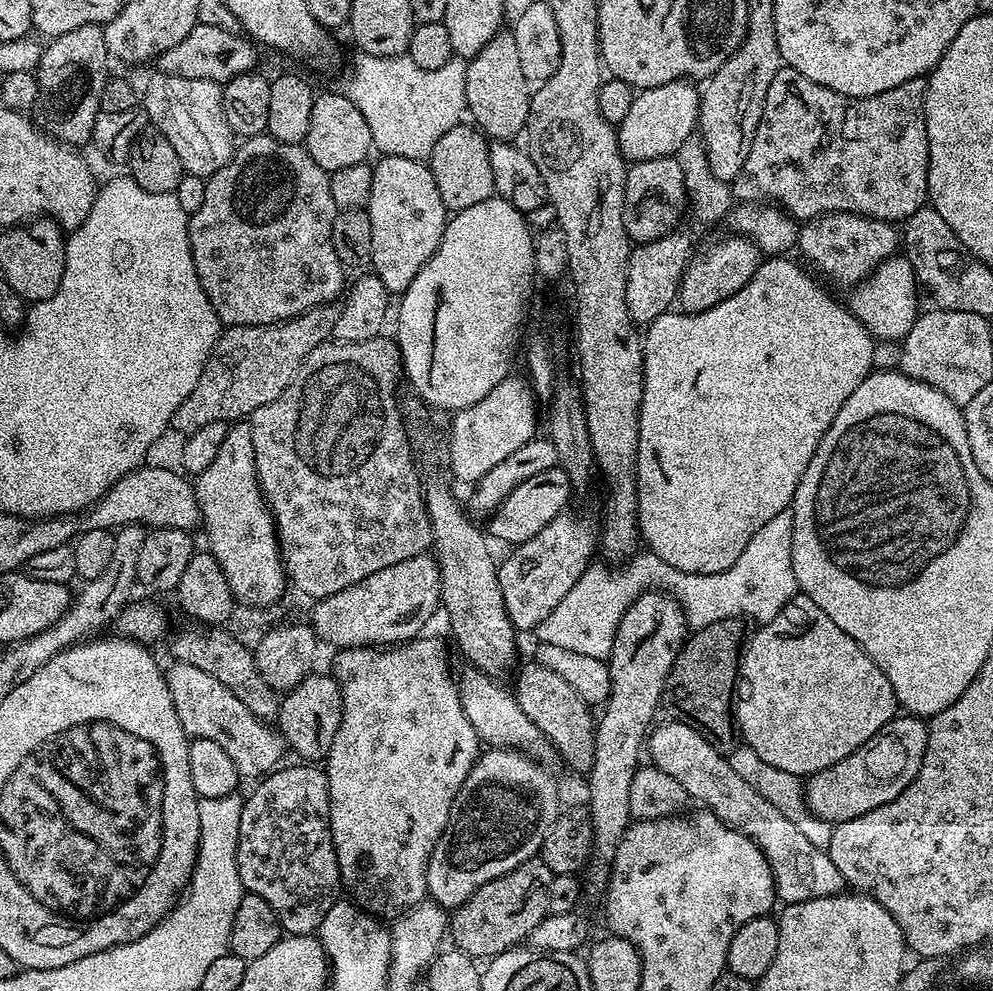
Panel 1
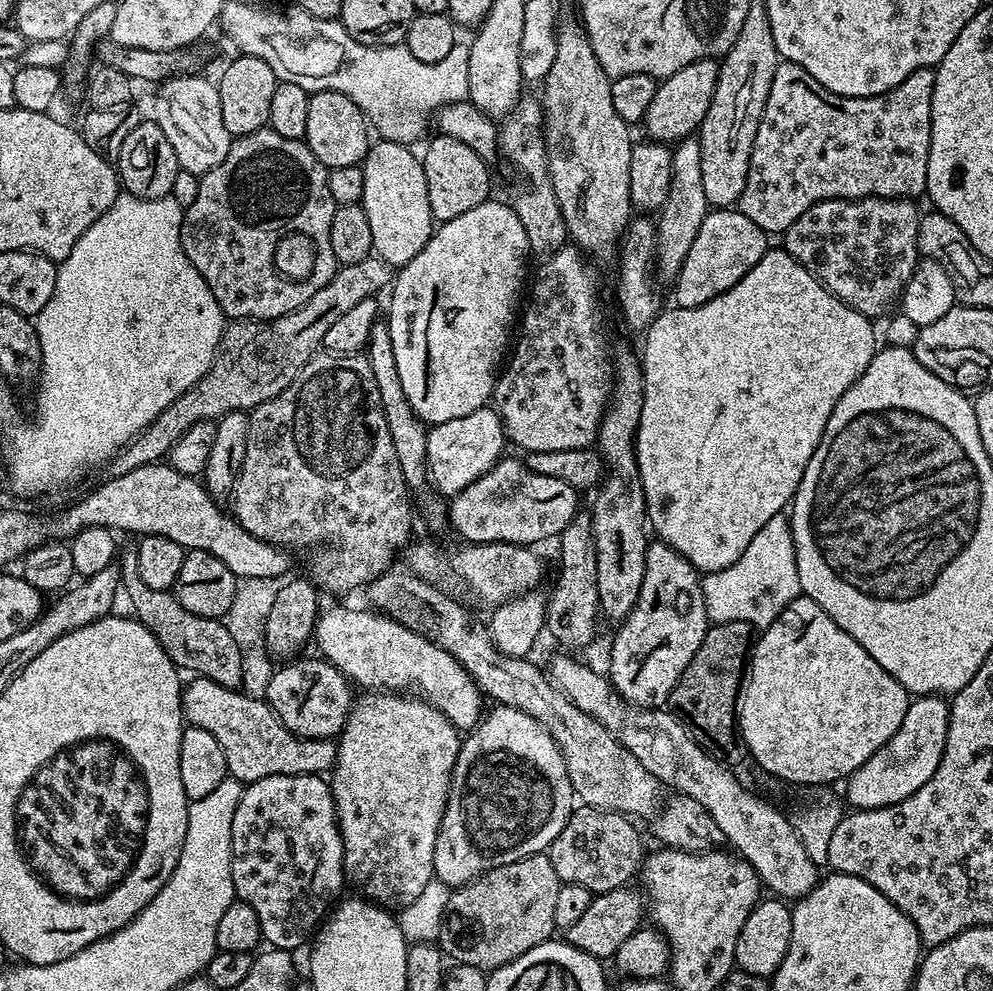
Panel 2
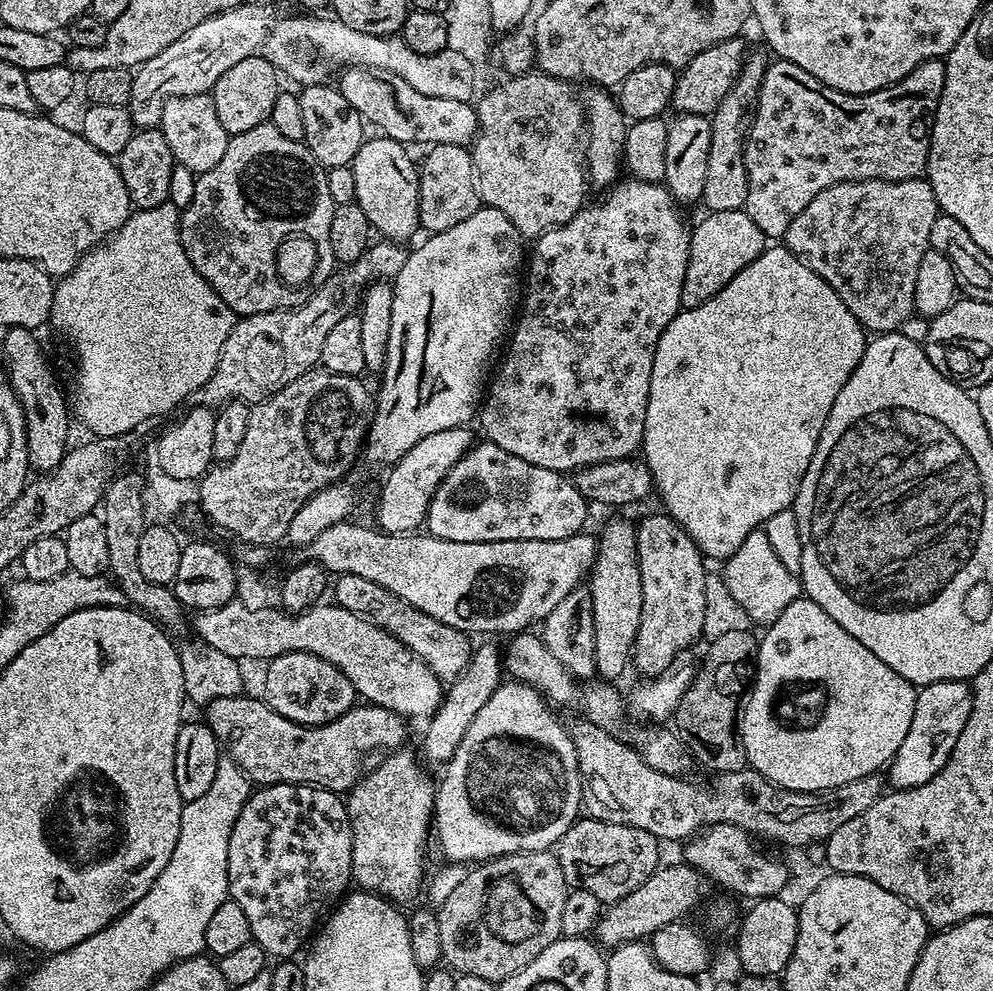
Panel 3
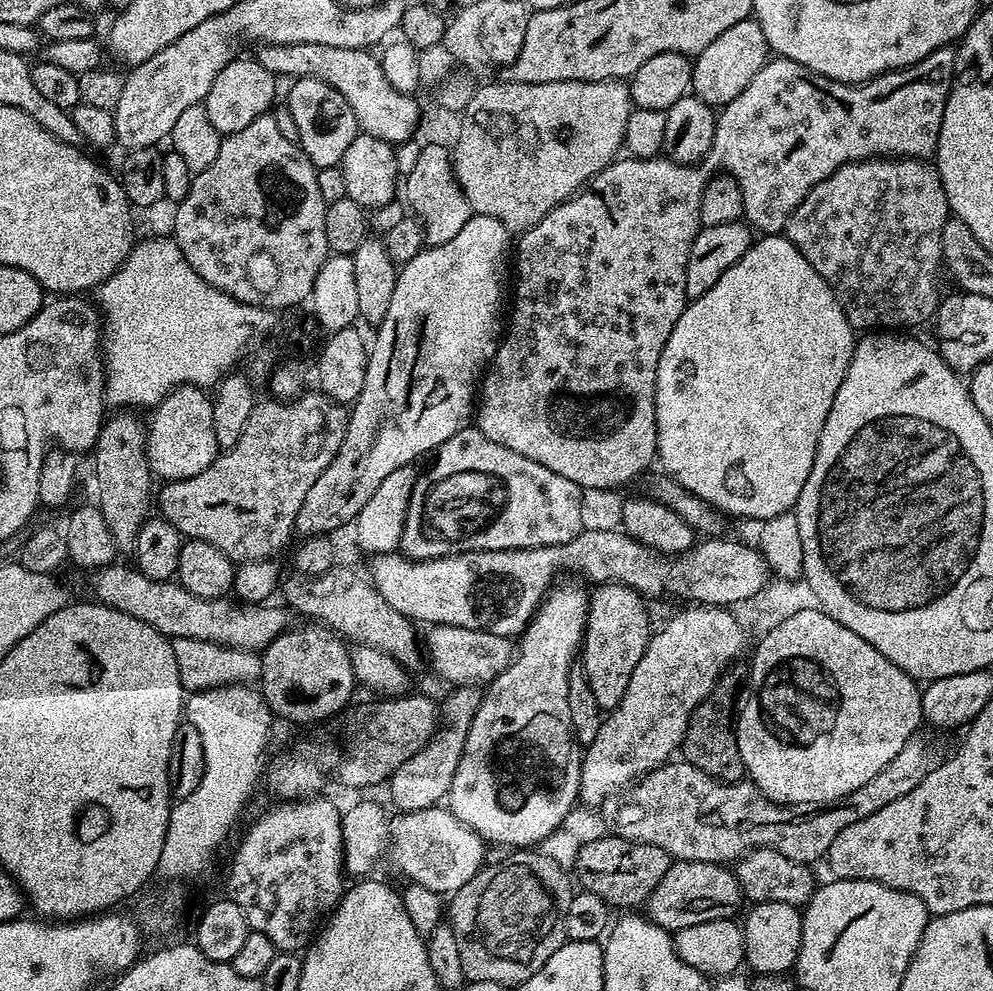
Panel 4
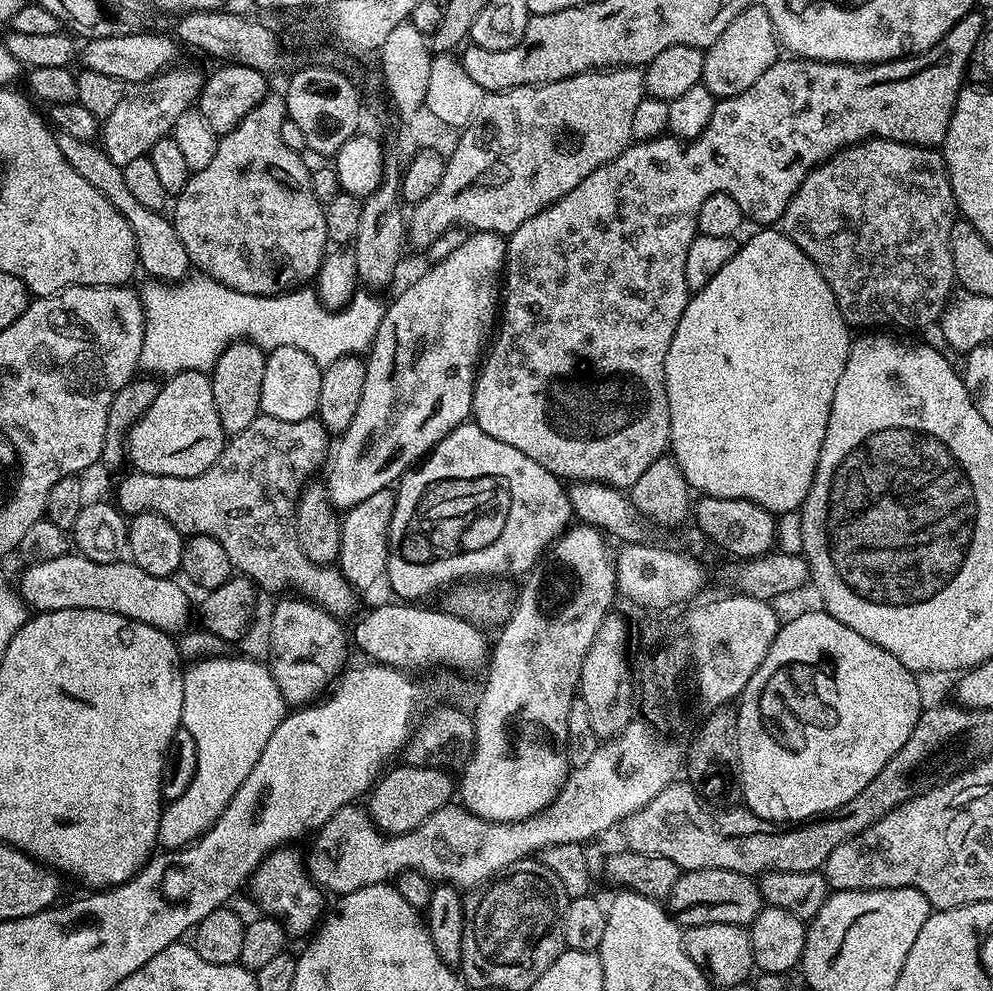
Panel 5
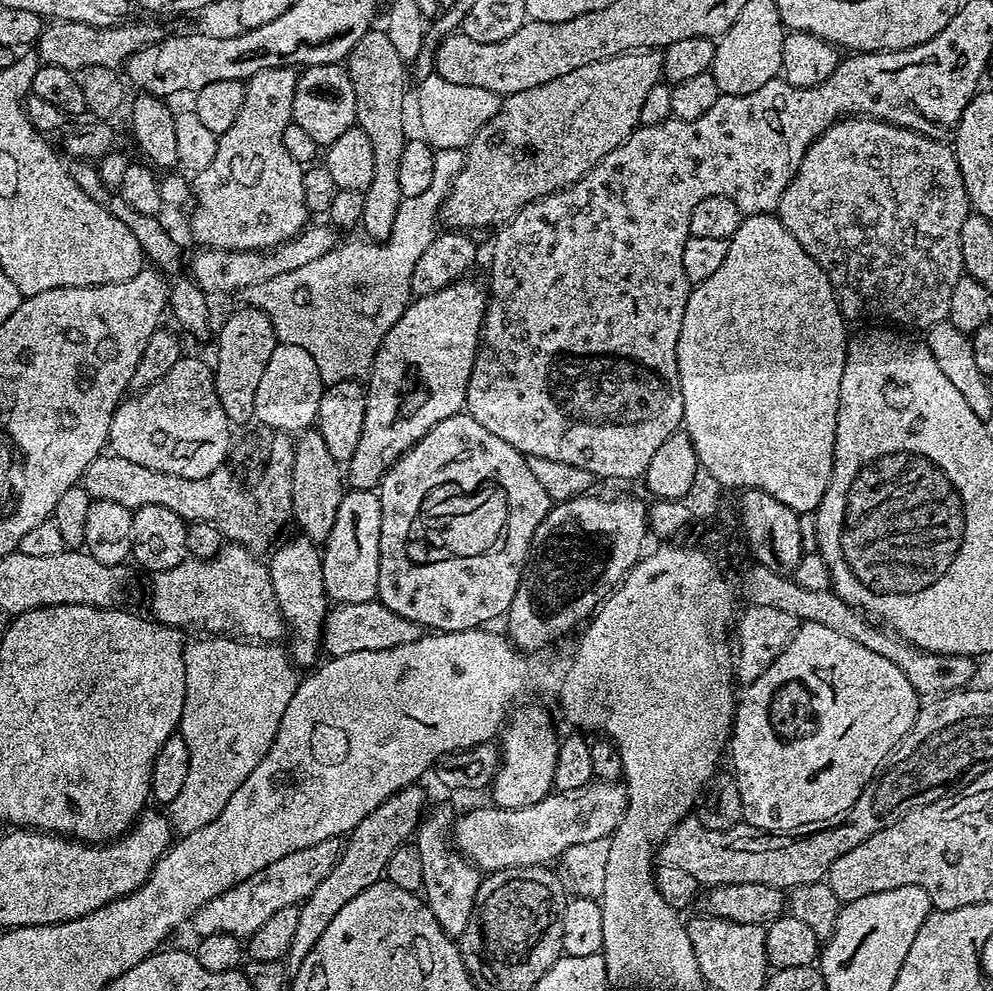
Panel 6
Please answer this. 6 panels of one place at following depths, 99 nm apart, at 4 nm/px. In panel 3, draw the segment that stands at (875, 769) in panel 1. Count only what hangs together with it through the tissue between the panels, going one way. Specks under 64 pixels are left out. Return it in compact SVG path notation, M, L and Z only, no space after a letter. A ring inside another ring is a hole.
M947 680L923 685L916 693L910 734L906 734L902 746L898 746L894 754L892 763L887 765L887 783L893 789L899 790L930 782L930 778L934 778L934 774L938 774L938 770L946 766L954 750L954 742L958 742L958 734L962 734L962 726L966 726L966 718L970 718L971 709L972 689L965 681Z

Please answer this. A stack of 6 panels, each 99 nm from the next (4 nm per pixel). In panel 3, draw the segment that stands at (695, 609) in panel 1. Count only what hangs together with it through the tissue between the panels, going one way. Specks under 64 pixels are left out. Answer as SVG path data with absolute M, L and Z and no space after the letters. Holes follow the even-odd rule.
M757 530L749 534L746 542L738 546L736 553L723 561L724 588L728 596L749 616L757 620L761 626L767 626L790 606L790 602L801 599L802 585L799 575L784 565L782 557L776 553L770 537L764 530Z

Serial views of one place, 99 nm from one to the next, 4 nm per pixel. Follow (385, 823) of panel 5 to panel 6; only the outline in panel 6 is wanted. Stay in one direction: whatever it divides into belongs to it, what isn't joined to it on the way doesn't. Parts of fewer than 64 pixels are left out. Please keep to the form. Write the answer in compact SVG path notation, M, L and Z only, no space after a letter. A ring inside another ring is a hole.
M419 783L410 784L396 795L386 798L386 802L382 802L376 810L370 810L370 814L366 814L366 818L362 818L362 822L358 822L358 826L347 833L346 843L340 849L340 858L334 870L330 870L330 874L326 874L326 878L322 878L322 882L318 882L318 886L314 886L314 890L299 905L298 930L294 930L294 942L290 942L286 957L289 969L302 966L306 954L314 950L314 942L322 938L330 918L334 918L334 914L338 914L338 910L342 910L350 898L358 898L362 890L381 883L386 862L390 862L390 854L415 837L426 812L424 792L420 787Z

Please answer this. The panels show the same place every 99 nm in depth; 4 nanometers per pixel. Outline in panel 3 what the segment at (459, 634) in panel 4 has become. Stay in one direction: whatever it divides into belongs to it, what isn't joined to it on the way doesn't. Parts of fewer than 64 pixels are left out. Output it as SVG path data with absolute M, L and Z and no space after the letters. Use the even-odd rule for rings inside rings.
M525 630L515 633L509 640L511 640L502 654L502 664L505 671L515 681L531 685L535 690L541 692L551 703L558 704L572 704L578 699L578 706L582 713L583 719L591 722L599 728L608 731L615 731L616 726L620 720L620 715L626 710L626 702L622 700L621 694L615 689L616 686L611 683L594 680L587 683L581 694L579 683L569 675L568 671L562 662L551 654L544 644L543 637L537 633Z

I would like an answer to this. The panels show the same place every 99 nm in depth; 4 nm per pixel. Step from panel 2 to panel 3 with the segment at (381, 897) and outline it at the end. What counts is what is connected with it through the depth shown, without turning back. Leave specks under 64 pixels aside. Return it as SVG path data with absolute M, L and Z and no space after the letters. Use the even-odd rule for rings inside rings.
M397 750L391 754L385 755L384 760L377 768L369 767L361 776L360 781L350 789L346 796L348 806L348 817L352 823L352 880L357 889L365 892L373 892L376 896L383 896L386 900L391 900L397 906L411 905L416 895L421 895L422 885L426 880L426 872L424 876L424 847L428 844L428 836L430 840L430 829L434 824L434 809L436 806L436 789L437 785L434 780L424 773L424 768L420 764L416 764L416 756L409 750Z

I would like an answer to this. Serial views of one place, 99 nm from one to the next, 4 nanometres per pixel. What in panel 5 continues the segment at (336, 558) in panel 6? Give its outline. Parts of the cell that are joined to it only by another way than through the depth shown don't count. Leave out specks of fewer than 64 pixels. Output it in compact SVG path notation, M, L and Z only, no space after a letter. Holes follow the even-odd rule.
M392 488L378 490L378 494L370 494L358 506L347 509L343 513L340 529L342 530L342 546L338 572L347 583L356 590L368 588L376 579L385 575L388 566L388 531L390 518L394 514L396 494Z

